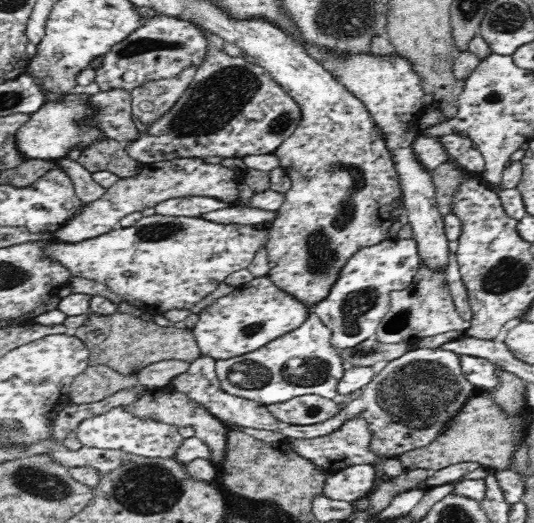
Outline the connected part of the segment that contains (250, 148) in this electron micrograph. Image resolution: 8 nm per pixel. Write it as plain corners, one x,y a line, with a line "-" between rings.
194,24
208,39
208,52
204,62
197,67
192,83
176,104
160,120
148,124
146,131
140,132
140,138
124,144
124,150
130,157
142,164
154,164
174,158
242,158
250,155
267,155
274,153
283,142
292,135
302,120
299,104
290,94
279,87
278,82
262,66
252,64
244,57
230,56
224,52
223,42
219,36

